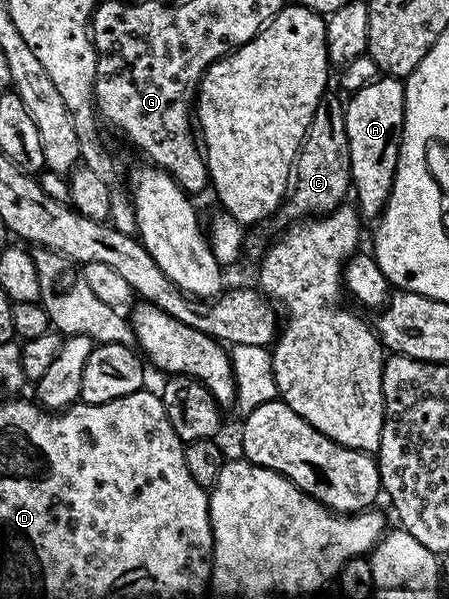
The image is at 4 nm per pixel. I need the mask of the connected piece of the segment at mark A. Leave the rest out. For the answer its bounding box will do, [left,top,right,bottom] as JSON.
[345,77,405,220]

